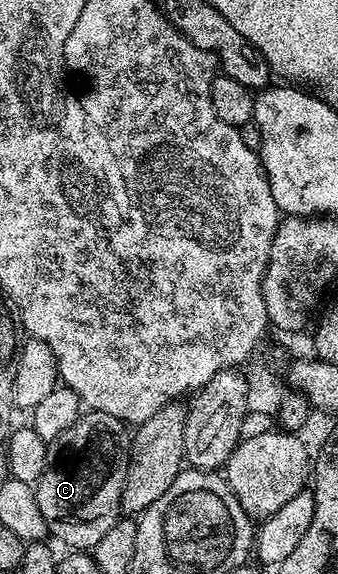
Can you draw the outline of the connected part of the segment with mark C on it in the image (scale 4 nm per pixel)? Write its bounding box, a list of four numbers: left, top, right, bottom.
[34,411,130,551]

